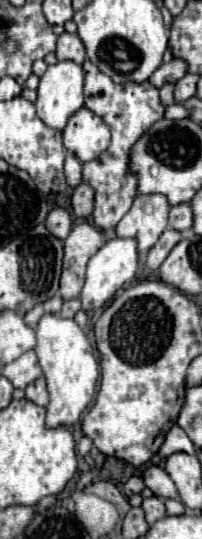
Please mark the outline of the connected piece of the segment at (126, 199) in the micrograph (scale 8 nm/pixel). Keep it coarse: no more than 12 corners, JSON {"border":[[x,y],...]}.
{"border":[[91,61],[85,107],[111,129],[83,163],[93,221],[117,227],[137,197],[131,147],[165,117],[159,89],[111,83]]}

